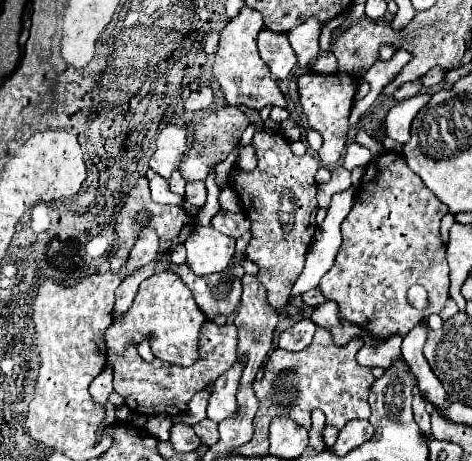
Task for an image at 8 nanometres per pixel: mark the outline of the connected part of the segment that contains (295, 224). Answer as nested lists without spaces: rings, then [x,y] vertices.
[[[257,132],[253,142],[257,150],[259,164],[253,172],[229,172],[229,184],[239,194],[243,212],[251,220],[251,242],[247,246],[247,258],[259,266],[257,278],[267,288],[267,300],[271,308],[279,312],[285,308],[289,292],[303,270],[305,252],[317,230],[317,182],[315,172],[319,168],[317,158],[305,154],[295,156],[289,148],[289,142],[279,134]]]

